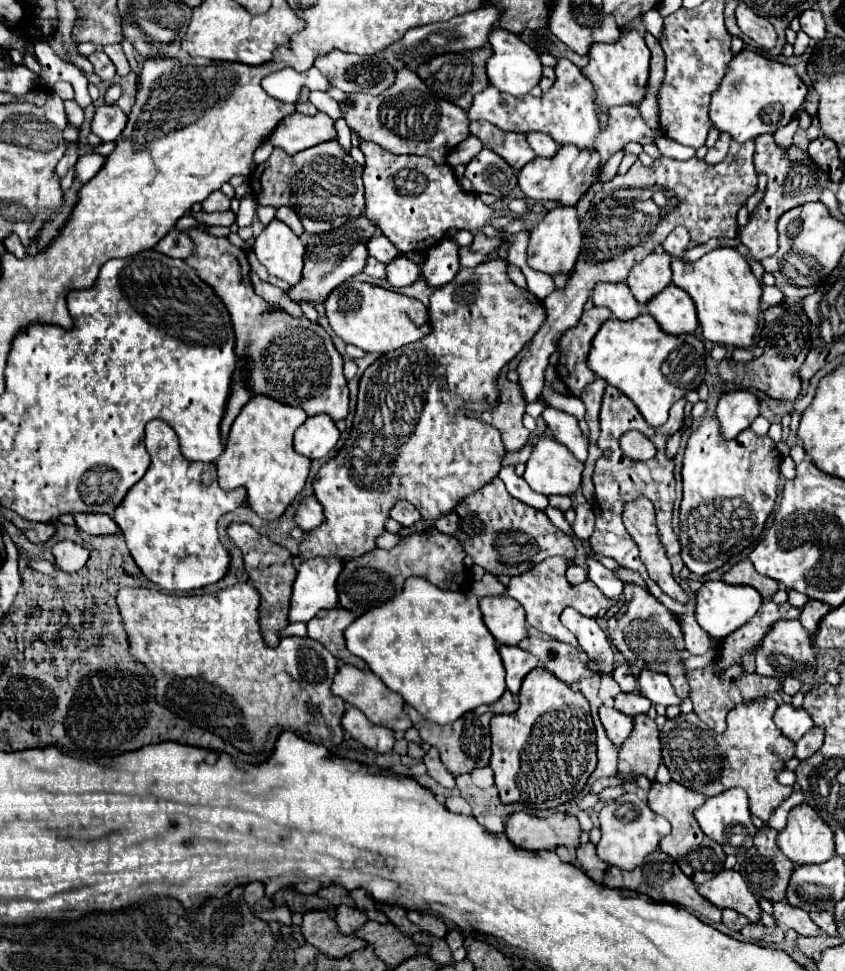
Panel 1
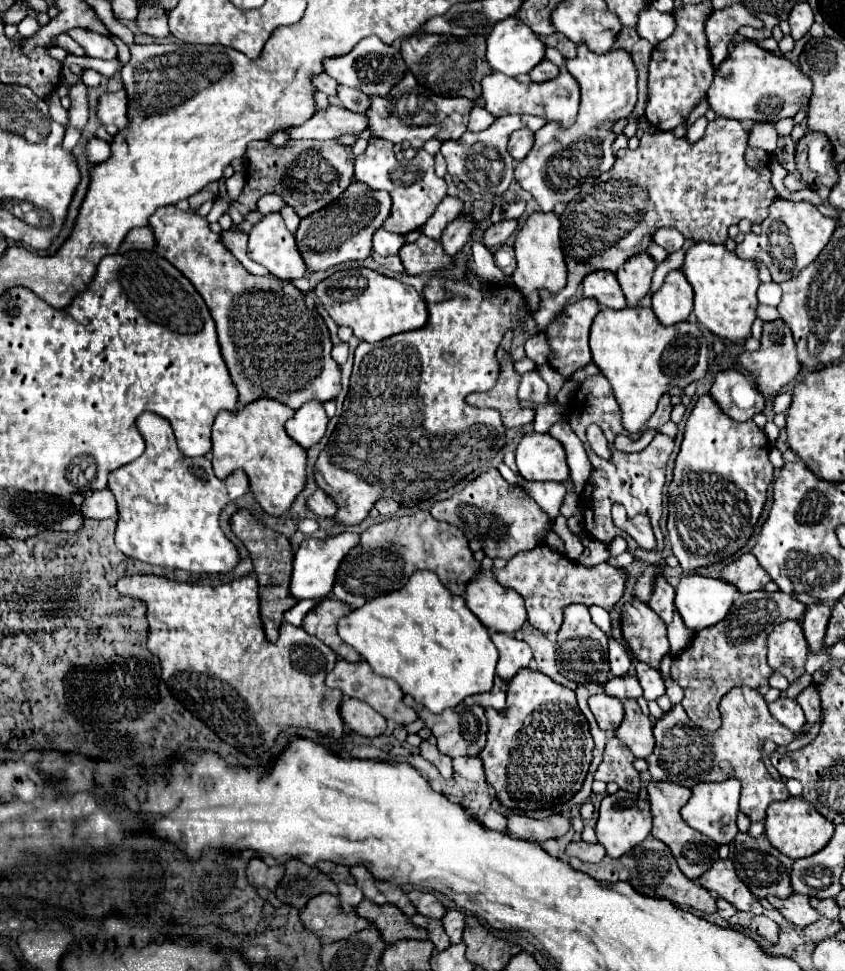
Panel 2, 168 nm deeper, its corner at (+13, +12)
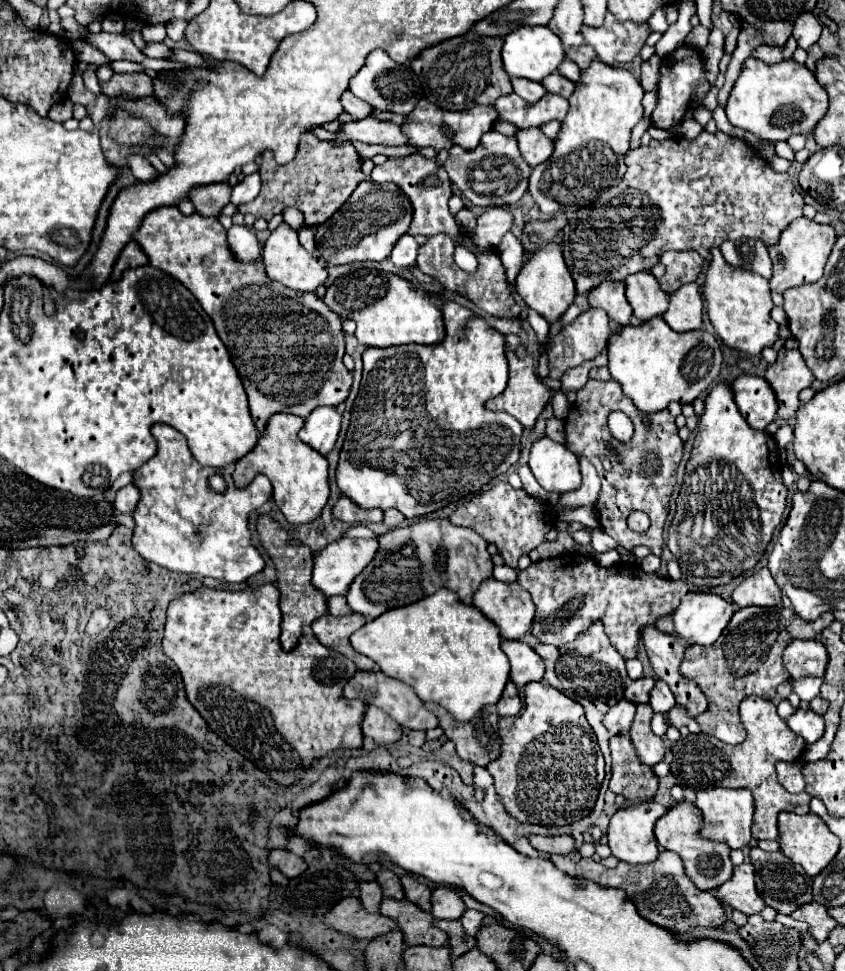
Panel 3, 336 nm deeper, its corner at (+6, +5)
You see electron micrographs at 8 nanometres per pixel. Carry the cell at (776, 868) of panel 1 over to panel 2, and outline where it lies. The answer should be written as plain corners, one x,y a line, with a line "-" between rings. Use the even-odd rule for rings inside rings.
737,833
735,855
729,855
729,857
735,865
737,877
741,877
741,881
753,891
755,897
767,897
767,895
789,897
793,893
793,889
789,885
789,873
791,873
793,861
789,857
781,855
775,847
771,847
765,833
761,837
751,837
749,833

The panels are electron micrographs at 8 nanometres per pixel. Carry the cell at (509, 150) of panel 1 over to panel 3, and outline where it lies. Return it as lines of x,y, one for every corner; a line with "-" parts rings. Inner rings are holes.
528,128
520,130
516,134
518,148
522,152
522,158
528,162
528,166
538,166
540,162
548,160
550,154
554,152
554,140
544,136
540,128

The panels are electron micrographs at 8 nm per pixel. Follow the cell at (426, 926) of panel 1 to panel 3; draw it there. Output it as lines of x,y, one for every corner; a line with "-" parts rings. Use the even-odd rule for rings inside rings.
438,886
432,894
432,916
436,920
458,920
466,906
460,894
450,886

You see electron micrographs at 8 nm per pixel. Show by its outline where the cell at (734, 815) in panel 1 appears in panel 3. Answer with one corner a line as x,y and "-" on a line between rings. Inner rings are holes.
712,788
712,790
698,790
696,792
698,800
696,806
704,814
704,828
702,836
708,836
712,840
728,842
732,850
742,848
750,842
750,826
752,826
752,816
754,816
754,798
752,792
740,788
740,790
726,790
726,788

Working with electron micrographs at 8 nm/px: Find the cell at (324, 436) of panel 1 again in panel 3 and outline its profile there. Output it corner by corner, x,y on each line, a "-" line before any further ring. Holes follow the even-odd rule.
316,408
306,418
304,428
300,430
300,440
326,456
336,444
340,420
342,416
336,412
336,408

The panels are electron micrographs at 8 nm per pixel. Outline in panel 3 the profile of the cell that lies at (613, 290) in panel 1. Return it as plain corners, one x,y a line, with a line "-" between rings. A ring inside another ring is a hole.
604,282
590,290
588,302
592,308
602,308
612,322
626,326
632,316
632,306
624,296
624,282

